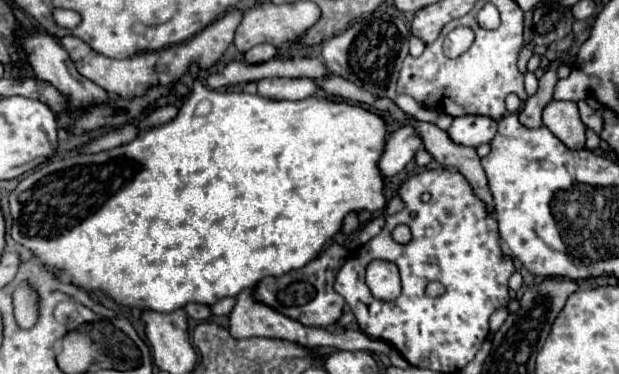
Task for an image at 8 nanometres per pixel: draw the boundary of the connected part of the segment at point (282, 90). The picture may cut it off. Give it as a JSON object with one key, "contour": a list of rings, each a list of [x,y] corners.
{"contour":[[[272,77],[272,79],[260,79],[258,81],[258,95],[270,97],[270,99],[306,99],[318,91],[318,85],[314,79],[298,77],[298,79],[284,79],[284,77]]]}

